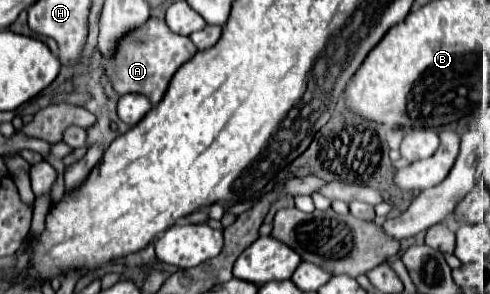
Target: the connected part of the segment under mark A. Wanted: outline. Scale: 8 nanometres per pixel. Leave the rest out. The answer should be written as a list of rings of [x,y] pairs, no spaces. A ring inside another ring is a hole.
[[[150,17],[144,25],[128,31],[124,37],[120,37],[114,55],[102,57],[102,71],[104,75],[110,79],[114,91],[118,95],[126,95],[126,93],[142,93],[150,99],[152,105],[158,105],[170,85],[170,79],[174,77],[174,73],[180,69],[180,65],[184,65],[186,61],[190,61],[196,55],[196,47],[192,45],[192,41],[188,37],[182,37],[174,31],[170,31],[164,25],[164,19],[158,17]]]

